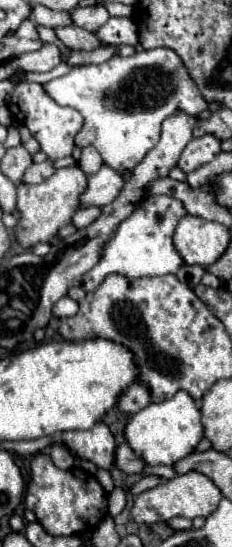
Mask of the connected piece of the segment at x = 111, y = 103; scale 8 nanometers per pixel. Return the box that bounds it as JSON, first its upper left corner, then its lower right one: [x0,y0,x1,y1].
[45,47,209,171]

